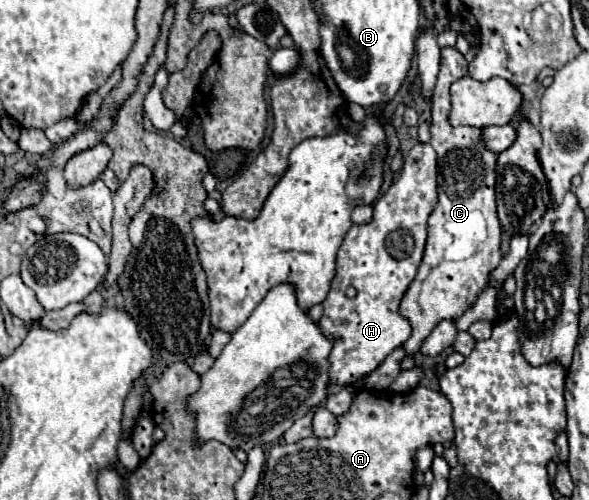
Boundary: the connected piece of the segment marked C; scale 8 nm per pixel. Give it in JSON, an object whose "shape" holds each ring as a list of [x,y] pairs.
{"shape":[[[455,48],[441,50],[441,70],[431,96],[431,144],[437,152],[439,164],[439,202],[429,216],[429,236],[421,266],[415,280],[407,288],[399,312],[409,320],[413,332],[403,344],[411,356],[417,354],[421,342],[429,336],[433,326],[445,318],[457,320],[469,310],[479,294],[487,288],[489,270],[501,262],[501,224],[495,208],[495,160],[497,154],[483,148],[481,130],[471,126],[453,128],[447,122],[451,110],[449,86],[467,74],[467,62]]]}

